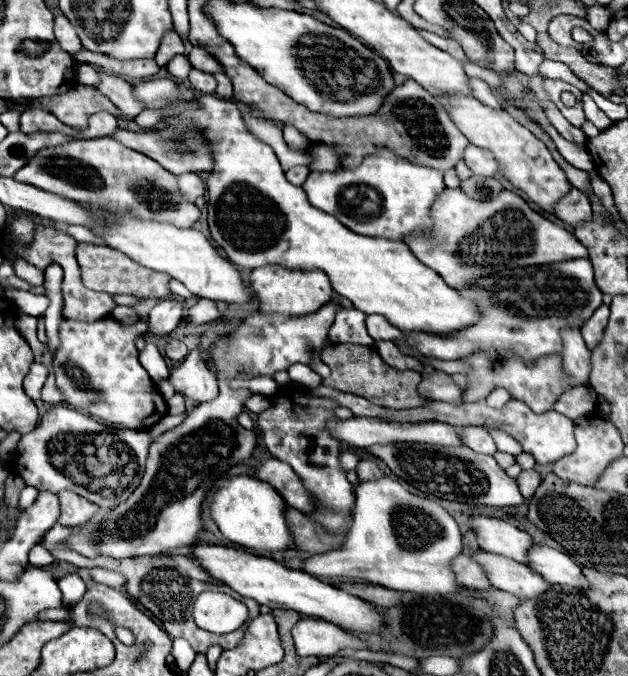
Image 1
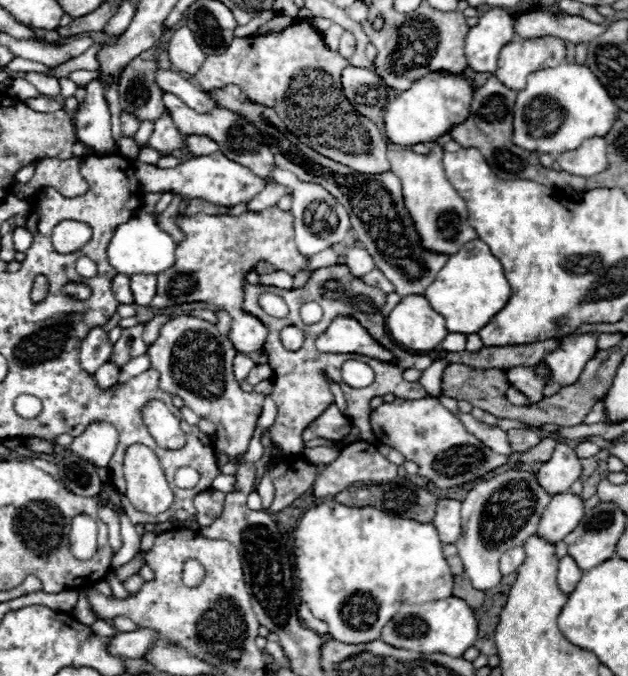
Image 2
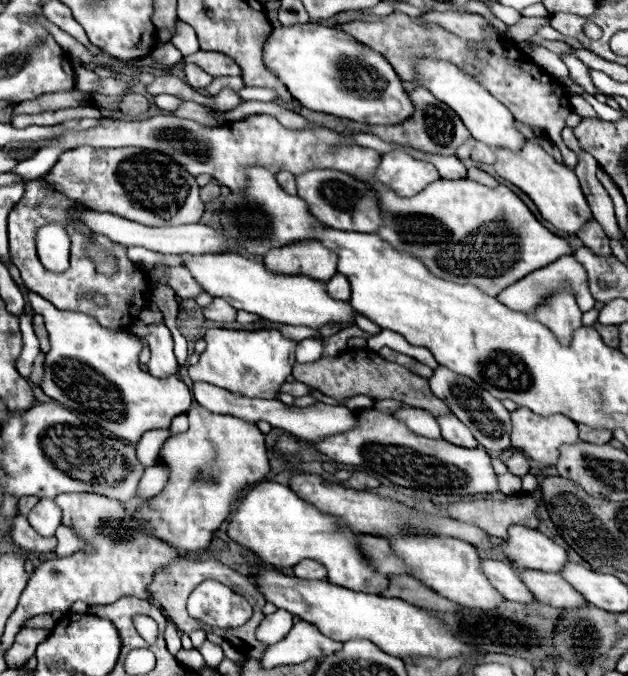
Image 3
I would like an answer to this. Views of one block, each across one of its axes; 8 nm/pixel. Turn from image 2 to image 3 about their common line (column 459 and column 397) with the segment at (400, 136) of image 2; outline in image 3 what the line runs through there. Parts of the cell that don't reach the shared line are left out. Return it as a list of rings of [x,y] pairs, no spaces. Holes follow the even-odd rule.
[[[318,24],[276,28],[266,40],[264,62],[310,110],[368,126],[394,126],[414,114],[414,104],[388,60],[342,30]]]

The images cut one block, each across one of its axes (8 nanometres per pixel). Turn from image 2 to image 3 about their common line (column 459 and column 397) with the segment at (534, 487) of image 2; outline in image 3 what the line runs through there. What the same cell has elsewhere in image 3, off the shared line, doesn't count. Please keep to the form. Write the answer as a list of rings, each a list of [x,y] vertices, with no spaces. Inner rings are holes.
[[[408,536],[408,538],[398,538],[398,540],[390,540],[394,552],[398,558],[404,558],[404,562],[412,568],[412,576],[422,580],[426,586],[430,586],[432,590],[436,590],[438,594],[450,598],[452,602],[460,604],[460,606],[480,606],[480,610],[492,610],[492,606],[500,606],[500,602],[504,602],[506,598],[492,586],[488,584],[488,578],[482,572],[482,558],[478,556],[478,550],[472,544],[466,544],[458,538],[422,538],[422,536]]]

